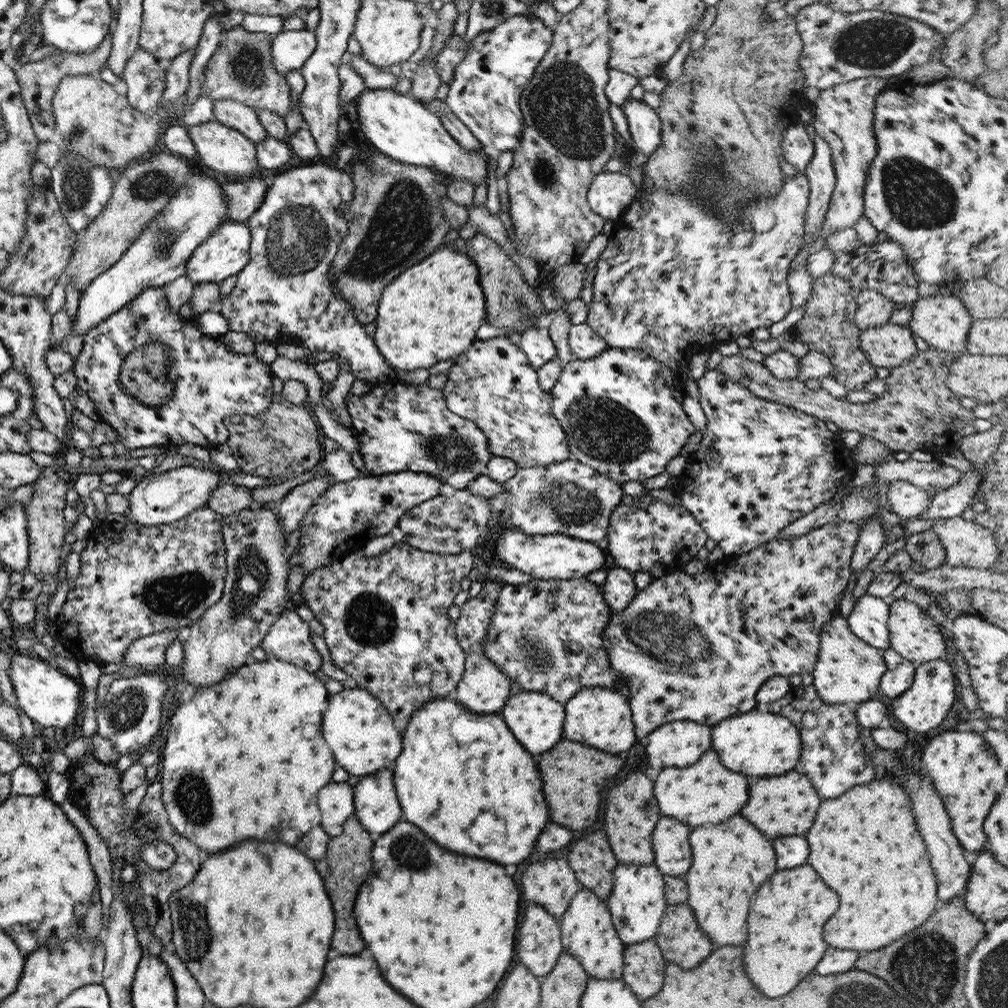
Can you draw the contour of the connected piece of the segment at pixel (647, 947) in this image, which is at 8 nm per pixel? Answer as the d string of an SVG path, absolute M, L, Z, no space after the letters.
M654 938L624 945L622 963L622 979L638 1001L659 992L665 962Z

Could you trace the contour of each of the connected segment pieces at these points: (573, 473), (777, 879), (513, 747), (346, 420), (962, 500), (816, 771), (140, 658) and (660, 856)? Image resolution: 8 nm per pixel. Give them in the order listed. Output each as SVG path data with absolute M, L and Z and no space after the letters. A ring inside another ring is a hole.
M569 458L547 466L519 468L502 485L504 489L501 492L487 498L491 514L486 524L486 530L480 534L474 548L493 546L493 540L498 535L495 534L495 531L499 532L503 527L518 528L528 535L562 534L573 539L597 544L606 537L609 513L615 505L621 503L623 494L620 485L613 479Z
M809 866L775 872L757 888L747 914L743 968L763 996L775 998L787 994L815 968L825 952L825 942L821 940L823 924L835 910L837 894Z
M435 697L423 701L407 721L401 740L401 754L394 760L393 786L407 822L421 828L435 844L465 856L485 858L497 864L519 864L529 856L541 828L550 822L543 804L541 779L531 756L517 744L499 714L477 714L467 710L453 697Z
M341 372L331 380L323 391L323 399L332 412L335 422L350 429L351 419L346 411L346 396L355 380L350 372Z
M967 471L960 481L948 488L931 495L929 508L918 518L955 518L961 517L965 508L973 503L973 491L979 486L981 477L973 471Z
M800 683L790 685L787 694L777 703L781 706L778 715L788 718L799 726L801 738L801 756L799 756L796 770L811 780L815 792L823 798L837 798L847 788L855 784L865 784L873 780L874 766L869 755L865 754L863 744L857 735L857 722L854 717L854 706L843 704L827 704L818 696L815 687ZM805 712L817 714L817 725L811 729L800 728L800 720Z
M166 630L155 632L149 636L142 636L131 642L121 659L121 668L139 668L140 666L151 669L164 662L163 653L168 644L174 639L181 639L183 631Z
M660 815L650 834L655 868L663 875L683 876L691 866L687 844L689 828L674 818Z

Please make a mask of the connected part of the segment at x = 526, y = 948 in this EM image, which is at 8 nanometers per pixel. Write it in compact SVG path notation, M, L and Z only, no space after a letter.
M527 902L515 936L515 954L532 975L546 975L562 951L560 926L542 906Z

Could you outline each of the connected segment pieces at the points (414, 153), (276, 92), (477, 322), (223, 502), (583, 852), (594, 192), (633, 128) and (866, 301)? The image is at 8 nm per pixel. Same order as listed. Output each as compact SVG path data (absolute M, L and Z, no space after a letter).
M363 89L353 102L351 110L354 115L354 124L358 124L359 132L366 144L394 161L439 170L451 179L463 179L471 182L473 186L477 186L483 181L483 177L486 177L488 156L483 154L481 146L478 150L463 150L443 128L440 118L407 94L402 95L392 89Z
M241 24L224 33L225 39L217 45L204 66L200 94L214 101L234 100L254 110L259 108L270 110L284 118L292 102L291 97L288 98L289 88L286 80L271 64L271 35L249 32Z
M442 245L383 288L376 310L373 343L391 369L407 372L416 368L427 369L441 360L456 357L471 346L471 342L476 340L475 330L482 325L481 322L484 324L486 317L485 298L479 288L475 264L467 254L457 253L453 247Z
M230 482L220 485L209 495L205 506L221 516L247 509L252 504L251 491L248 487Z
M595 830L571 842L565 861L581 887L605 901L611 893L612 870L617 864L608 842L605 842L605 834Z
M623 171L596 174L588 186L586 203L597 216L615 221L633 202L637 188Z
M629 97L620 109L628 126L631 146L647 157L660 143L660 120L657 113L642 99L632 97Z
M862 289L854 297L857 309L853 312L852 322L860 332L886 324L896 308L891 300L871 289Z

